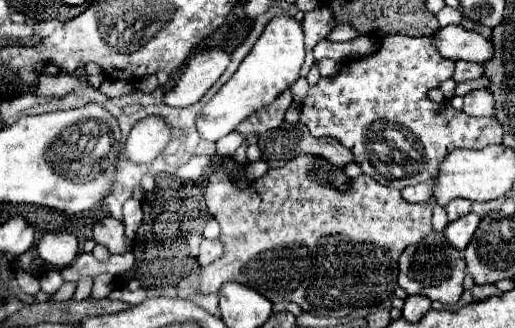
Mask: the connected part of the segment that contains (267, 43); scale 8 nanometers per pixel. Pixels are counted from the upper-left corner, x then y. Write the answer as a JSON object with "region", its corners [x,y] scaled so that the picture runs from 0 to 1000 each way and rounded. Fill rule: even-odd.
{"region":[[[538,52],[530,58],[487,162],[472,180],[456,229],[410,296],[394,338],[379,357],[379,387],[390,412],[390,424],[421,430],[437,412],[445,412],[476,357],[503,338],[507,326],[518,326],[530,314],[569,247],[581,241],[581,210],[588,198],[592,143],[588,143],[588,88],[584,70],[569,52]]]}

